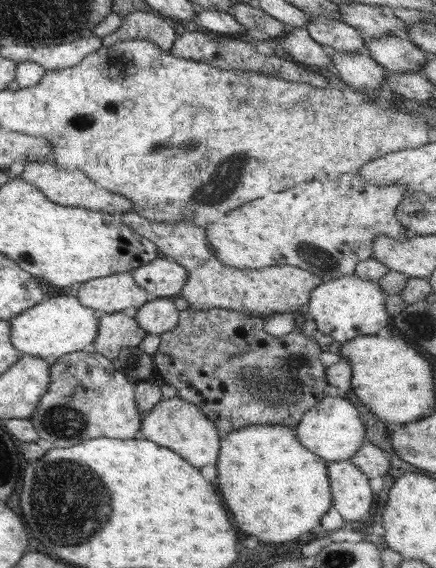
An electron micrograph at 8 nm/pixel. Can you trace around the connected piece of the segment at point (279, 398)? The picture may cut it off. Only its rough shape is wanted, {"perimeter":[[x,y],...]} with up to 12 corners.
{"perimeter":[[181,310],[152,355],[221,435],[295,428],[329,385],[299,327]]}

